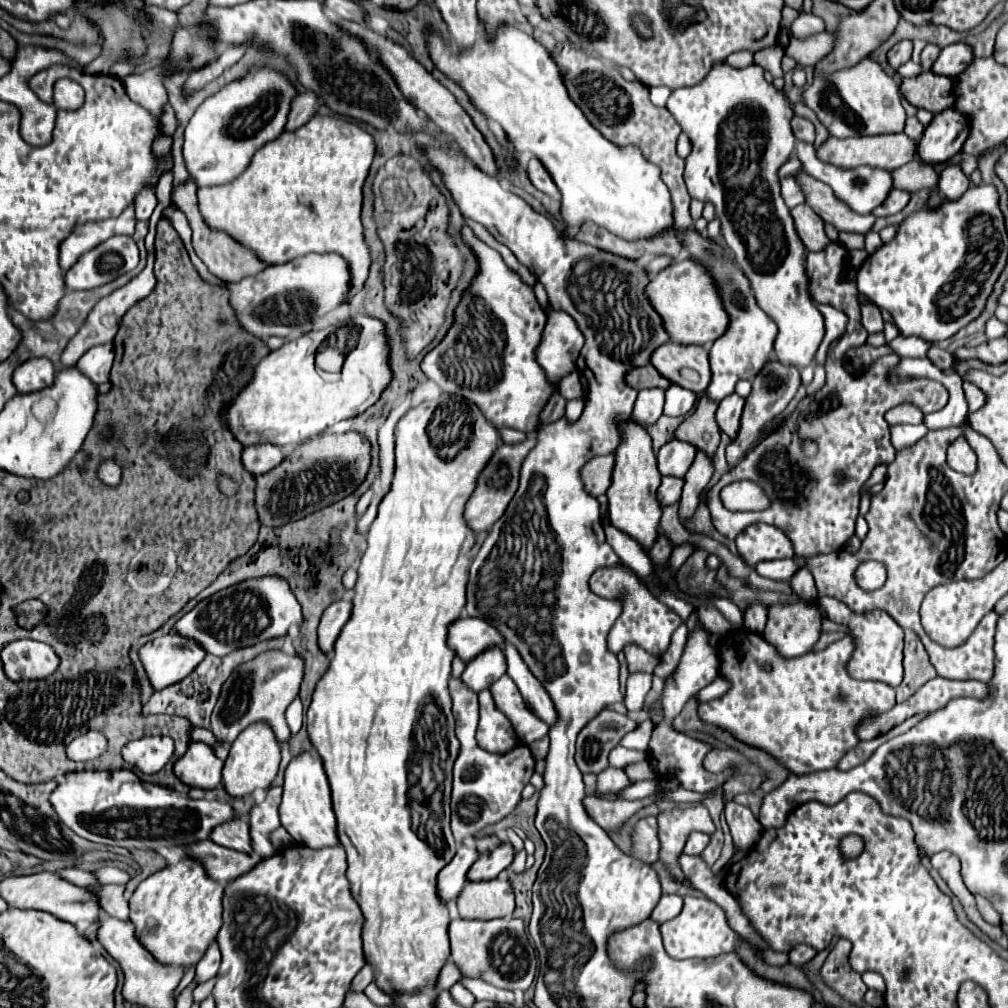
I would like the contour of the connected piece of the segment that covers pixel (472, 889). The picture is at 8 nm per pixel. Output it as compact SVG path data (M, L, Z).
M508 879L466 883L458 895L460 919L496 919L512 915L512 887Z

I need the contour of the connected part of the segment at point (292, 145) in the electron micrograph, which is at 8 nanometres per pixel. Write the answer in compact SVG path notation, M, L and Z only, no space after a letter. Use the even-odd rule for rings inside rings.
M314 115L306 125L296 131L282 133L278 139L260 147L248 169L228 185L222 187L202 187L198 189L198 209L202 211L204 223L214 231L226 231L244 247L250 247L264 259L266 265L288 263L294 257L308 253L338 253L346 263L350 263L350 291L344 303L350 303L356 293L364 289L370 253L362 237L362 183L368 175L370 163L374 159L374 139L362 131L356 123L344 117L320 117Z

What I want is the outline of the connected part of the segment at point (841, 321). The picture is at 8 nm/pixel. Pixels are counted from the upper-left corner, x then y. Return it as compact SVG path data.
M818 305L820 313L824 315L824 325L826 325L826 335L822 339L822 345L816 353L816 363L824 363L826 361L826 353L828 353L828 347L834 339L838 339L844 331L846 331L846 325L848 325L848 317L844 311L840 309L834 309L832 305Z

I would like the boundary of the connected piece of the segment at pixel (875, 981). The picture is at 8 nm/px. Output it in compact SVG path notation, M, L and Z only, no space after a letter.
M866 973L866 975L864 975L864 983L868 985L868 989L878 991L880 995L884 993L884 981L882 981L882 977L880 977L878 973Z

